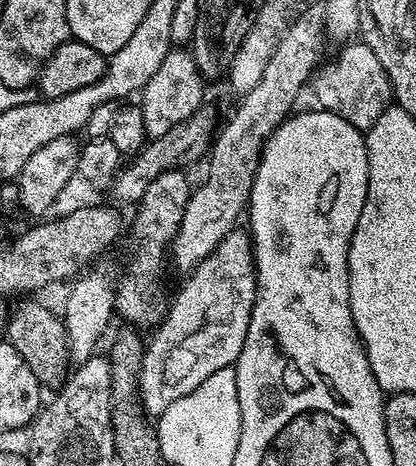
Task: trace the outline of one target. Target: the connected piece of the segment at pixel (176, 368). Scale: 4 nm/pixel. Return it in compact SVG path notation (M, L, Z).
M236 227L231 230L219 243L211 253L210 257L204 259L195 269L190 271L187 282L179 289L179 294L167 306L167 316L164 317L163 322L154 330L152 341L146 342L146 349L144 351L144 361L140 373L140 389L139 400L147 417L151 419L158 419L163 412L169 407L169 403L177 403L177 399L181 399L181 395L189 395L189 391L193 391L197 387L201 387L201 383L205 383L205 379L209 379L209 375L213 375L216 371L222 369L230 369L238 361L241 355L241 347L245 347L245 335L249 331L249 319L253 311L253 303L255 302L255 251L251 244L250 232L241 231L242 228Z

